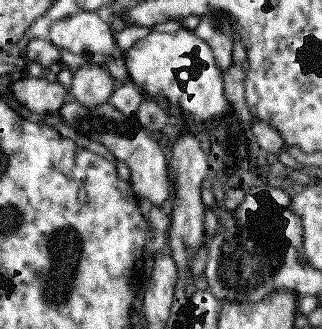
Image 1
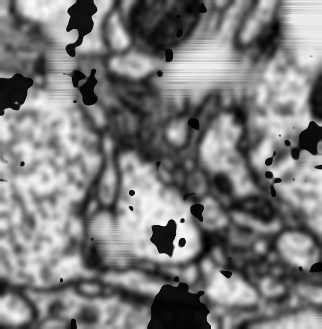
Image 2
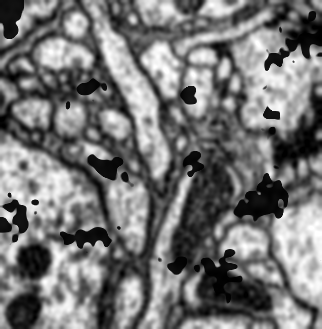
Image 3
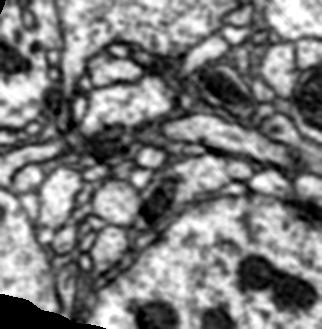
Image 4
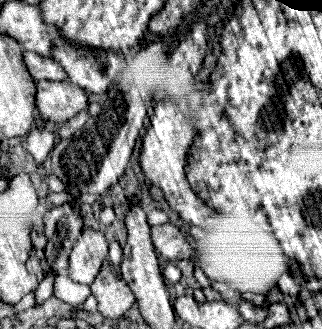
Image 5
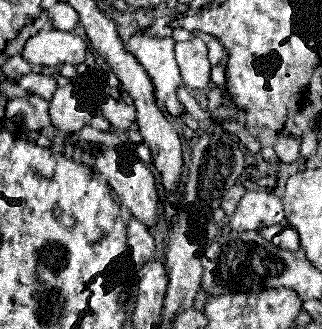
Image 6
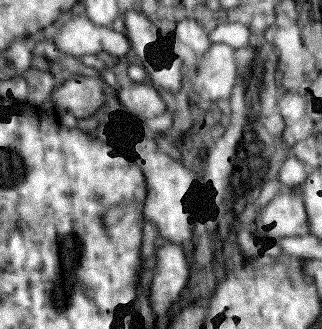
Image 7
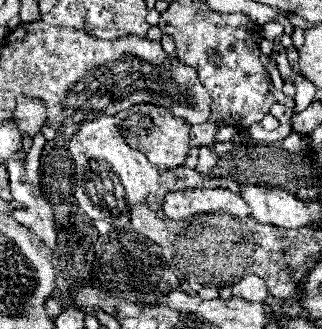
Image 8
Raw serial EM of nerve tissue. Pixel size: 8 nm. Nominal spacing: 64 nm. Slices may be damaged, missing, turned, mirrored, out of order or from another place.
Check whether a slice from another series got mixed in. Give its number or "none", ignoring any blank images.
8

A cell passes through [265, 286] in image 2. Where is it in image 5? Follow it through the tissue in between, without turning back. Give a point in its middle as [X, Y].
[254, 314]

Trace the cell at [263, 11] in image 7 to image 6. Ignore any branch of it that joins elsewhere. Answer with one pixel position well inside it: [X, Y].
[216, 50]

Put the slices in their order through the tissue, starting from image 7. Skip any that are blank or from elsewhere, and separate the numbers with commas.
7, 5, 3, 6, 4, 1, 2

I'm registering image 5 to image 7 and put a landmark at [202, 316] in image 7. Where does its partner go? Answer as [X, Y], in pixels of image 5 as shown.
[158, 22]

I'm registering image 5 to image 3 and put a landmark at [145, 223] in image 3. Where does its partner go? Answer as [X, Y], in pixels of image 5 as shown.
[156, 135]

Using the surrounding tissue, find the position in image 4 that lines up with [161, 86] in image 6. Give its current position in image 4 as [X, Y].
[128, 111]

